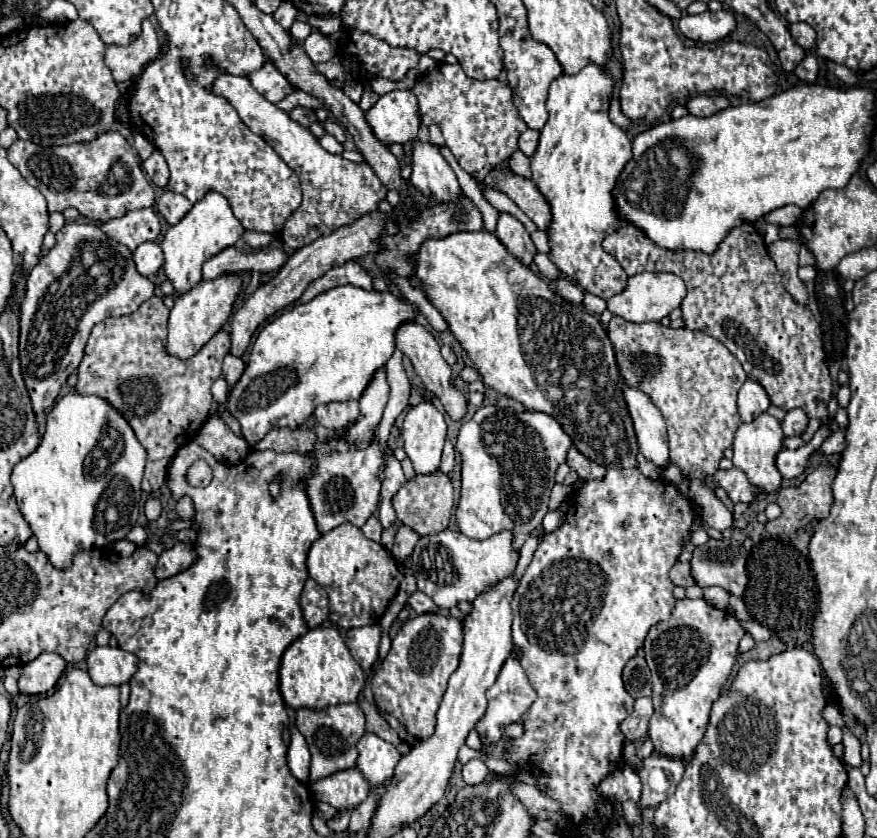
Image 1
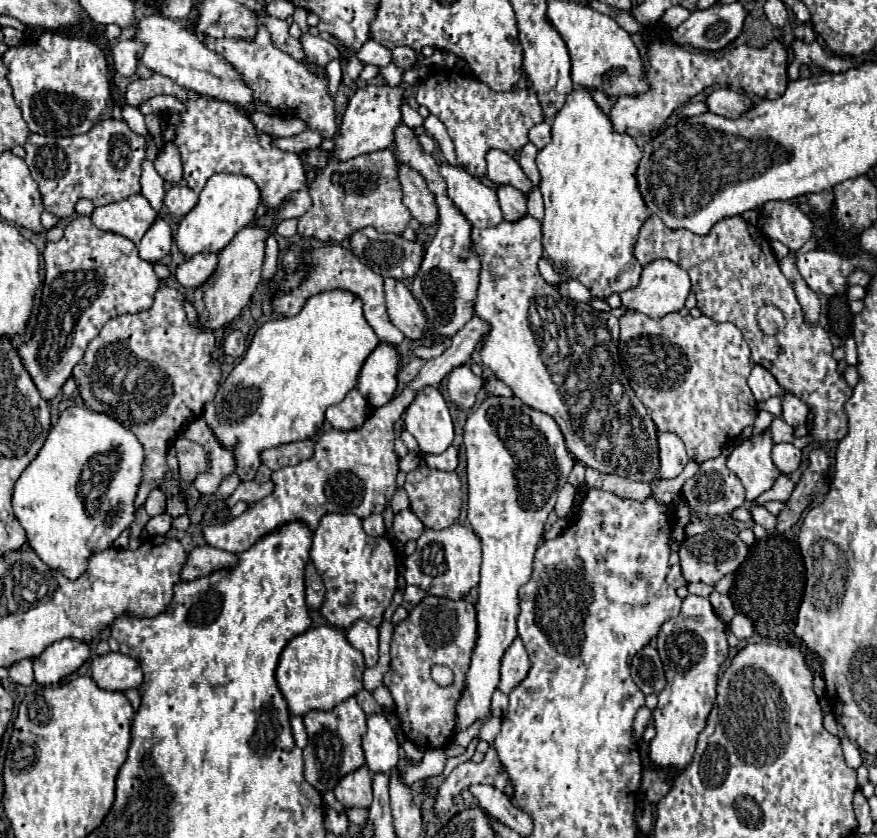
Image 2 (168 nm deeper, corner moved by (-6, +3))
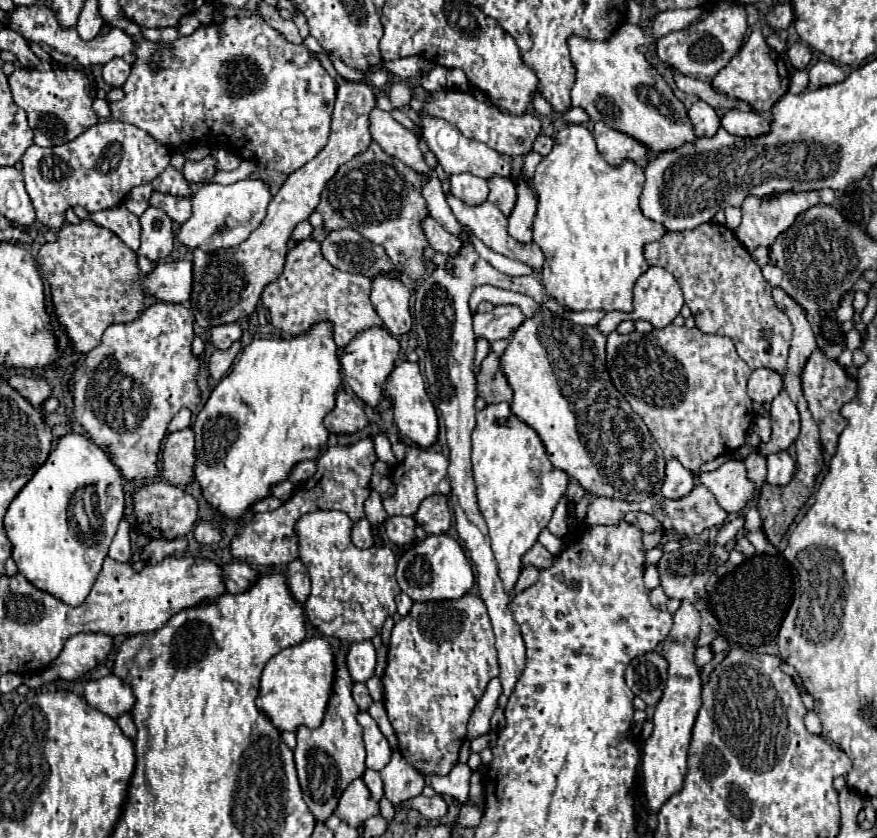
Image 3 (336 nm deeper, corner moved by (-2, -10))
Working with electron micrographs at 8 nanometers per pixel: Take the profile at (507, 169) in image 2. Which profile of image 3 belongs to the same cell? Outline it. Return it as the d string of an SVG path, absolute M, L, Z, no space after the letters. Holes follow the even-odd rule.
M421 113L421 137L427 141L429 149L435 153L439 165L443 167L443 171L447 175L453 175L453 173L465 173L465 171L471 171L473 175L481 177L481 179L491 179L493 175L499 175L499 177L507 177L511 179L513 183L517 183L511 175L511 167L509 163L505 161L505 157L501 157L497 151L489 149L485 143L479 143L479 141L473 141L473 139L467 139L459 133L459 129L455 129L453 125L449 125L447 121L441 121L441 119L435 119L435 117L429 117L425 113Z

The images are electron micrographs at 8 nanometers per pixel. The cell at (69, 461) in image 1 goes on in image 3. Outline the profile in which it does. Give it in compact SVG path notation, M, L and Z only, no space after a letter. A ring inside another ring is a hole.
M81 433L63 435L51 451L49 459L11 501L5 515L5 531L13 545L13 559L19 567L19 573L23 573L37 589L59 597L71 607L83 603L91 591L91 585L95 583L95 577L99 575L103 559L107 557L107 549L113 541L119 521L123 519L123 511L123 481L111 455Z

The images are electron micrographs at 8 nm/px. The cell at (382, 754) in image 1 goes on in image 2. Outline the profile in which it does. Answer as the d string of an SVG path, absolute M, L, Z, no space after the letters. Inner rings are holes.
M383 714L367 718L367 734L363 736L365 760L371 772L391 772L399 762L399 746L395 732Z

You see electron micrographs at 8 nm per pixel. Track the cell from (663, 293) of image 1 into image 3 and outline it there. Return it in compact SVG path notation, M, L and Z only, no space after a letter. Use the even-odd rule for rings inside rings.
M649 267L647 273L643 273L637 283L635 283L635 289L633 289L635 297L633 297L633 311L631 313L623 313L623 311L609 311L597 325L597 329L601 333L611 333L615 331L615 327L621 323L621 321L639 321L639 319L645 319L649 321L653 327L657 329L665 329L667 325L673 323L673 319L679 315L681 307L683 307L683 293L681 293L681 287L679 283L675 281L675 277L665 271L663 267Z

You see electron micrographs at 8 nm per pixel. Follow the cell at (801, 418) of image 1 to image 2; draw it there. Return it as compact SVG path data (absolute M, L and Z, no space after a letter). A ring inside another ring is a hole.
M785 392L785 396L783 396L783 420L795 428L799 424L805 424L807 414L809 414L807 404L803 400L799 400L797 396L793 396L791 392Z

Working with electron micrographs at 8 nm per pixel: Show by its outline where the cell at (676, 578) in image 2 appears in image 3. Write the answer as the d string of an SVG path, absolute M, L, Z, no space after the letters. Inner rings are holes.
M655 587L653 591L651 591L651 605L653 607L657 607L657 609L665 609L667 607L667 601L669 601L669 597L663 593L663 587Z

